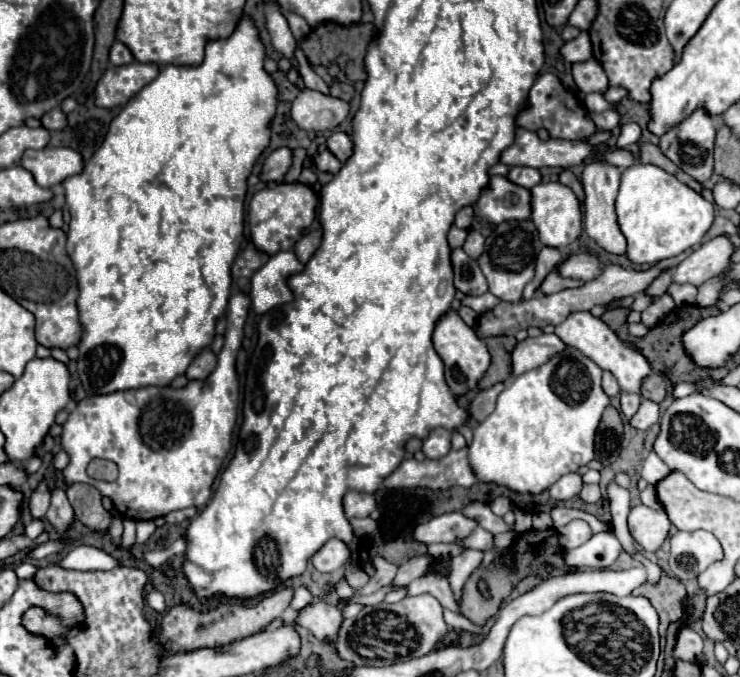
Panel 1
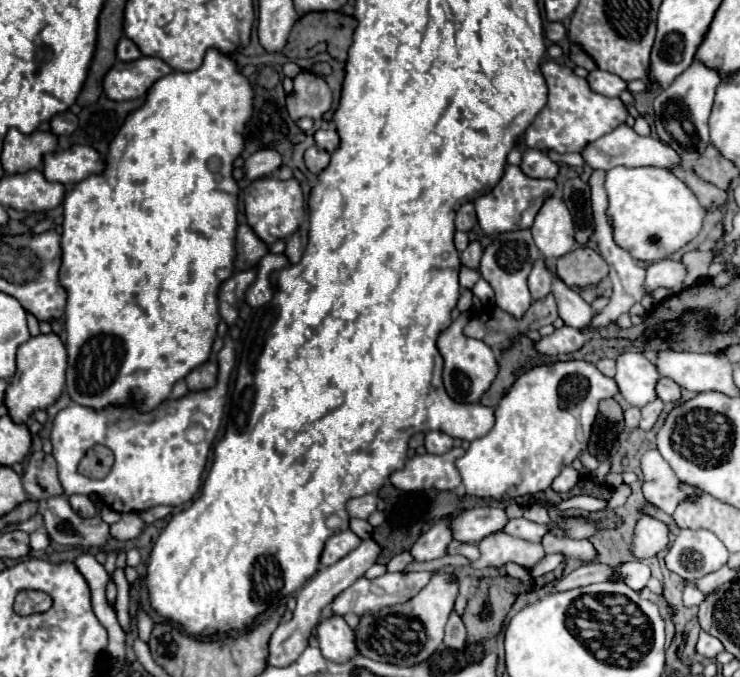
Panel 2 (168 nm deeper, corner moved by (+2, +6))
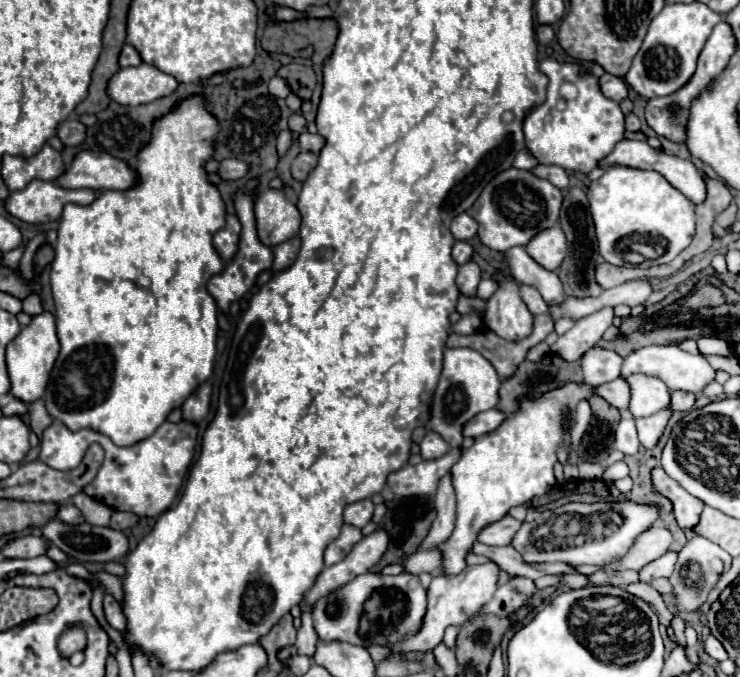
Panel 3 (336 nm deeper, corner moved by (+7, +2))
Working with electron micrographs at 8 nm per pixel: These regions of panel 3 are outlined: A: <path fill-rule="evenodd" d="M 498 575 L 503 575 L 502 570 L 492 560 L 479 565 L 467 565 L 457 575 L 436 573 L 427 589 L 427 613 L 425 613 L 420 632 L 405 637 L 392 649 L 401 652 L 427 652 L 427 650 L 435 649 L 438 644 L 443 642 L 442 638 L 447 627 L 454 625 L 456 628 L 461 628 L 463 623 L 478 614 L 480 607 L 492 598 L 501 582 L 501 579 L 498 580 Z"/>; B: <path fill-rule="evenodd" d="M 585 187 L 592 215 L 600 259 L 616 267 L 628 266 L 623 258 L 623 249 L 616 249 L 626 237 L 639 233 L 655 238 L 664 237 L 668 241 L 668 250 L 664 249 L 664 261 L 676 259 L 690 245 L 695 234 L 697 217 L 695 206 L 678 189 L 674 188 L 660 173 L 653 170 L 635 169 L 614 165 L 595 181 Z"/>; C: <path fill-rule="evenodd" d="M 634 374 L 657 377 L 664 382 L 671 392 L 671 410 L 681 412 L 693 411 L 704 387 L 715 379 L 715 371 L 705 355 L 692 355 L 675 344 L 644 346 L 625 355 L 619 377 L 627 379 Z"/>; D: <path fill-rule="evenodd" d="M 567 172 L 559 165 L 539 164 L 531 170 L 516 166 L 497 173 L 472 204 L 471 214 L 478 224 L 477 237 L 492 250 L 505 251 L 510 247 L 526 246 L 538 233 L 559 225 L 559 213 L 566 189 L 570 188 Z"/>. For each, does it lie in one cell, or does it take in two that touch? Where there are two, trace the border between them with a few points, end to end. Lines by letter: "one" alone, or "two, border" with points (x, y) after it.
A: one
B: one
C: two, border (671, 392), (679, 389), (686, 390), (693, 392), (698, 397)
D: two, border (530, 170), (537, 176), (546, 178), (557, 188), (564, 191)

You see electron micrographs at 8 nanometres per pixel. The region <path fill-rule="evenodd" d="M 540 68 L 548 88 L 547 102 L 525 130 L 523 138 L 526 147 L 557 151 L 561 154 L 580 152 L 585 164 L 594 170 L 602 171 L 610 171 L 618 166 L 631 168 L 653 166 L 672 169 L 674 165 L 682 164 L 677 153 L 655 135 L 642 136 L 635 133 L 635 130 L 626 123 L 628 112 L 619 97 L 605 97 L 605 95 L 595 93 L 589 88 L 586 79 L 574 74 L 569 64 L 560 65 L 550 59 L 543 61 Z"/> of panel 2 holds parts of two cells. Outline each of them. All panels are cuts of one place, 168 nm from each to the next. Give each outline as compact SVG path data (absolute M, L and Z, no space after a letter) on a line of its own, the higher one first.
M547 60L540 65L548 94L547 102L525 130L525 146L530 149L551 150L567 154L580 152L590 141L611 133L628 118L628 112L619 97L605 97L589 88L583 77L574 74L571 65Z
M626 122L617 126L611 133L606 133L603 137L599 137L599 139L595 141L590 141L589 144L585 145L585 148L581 149L580 153L585 164L594 170L602 171L610 171L618 166L631 168L653 166L672 169L674 165L682 164L680 157L669 145L663 143L663 141L659 140L655 135L637 135L635 130Z

